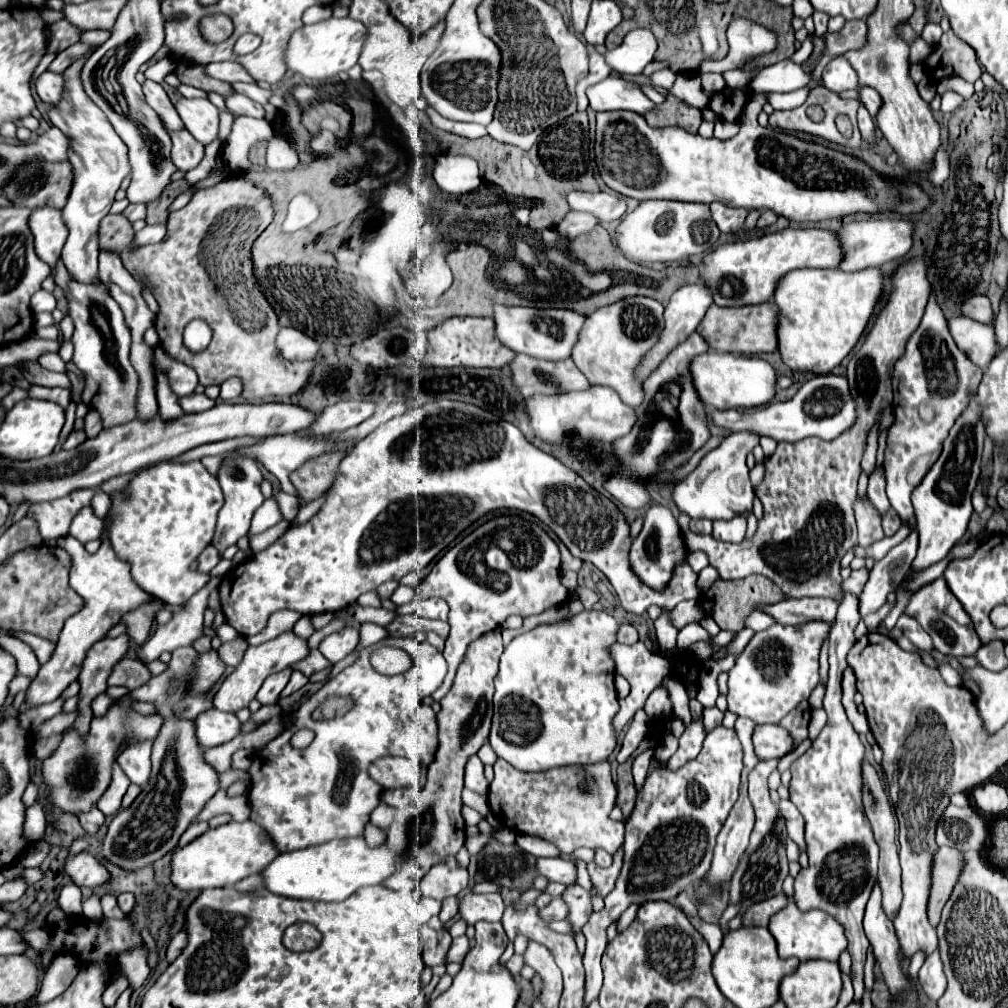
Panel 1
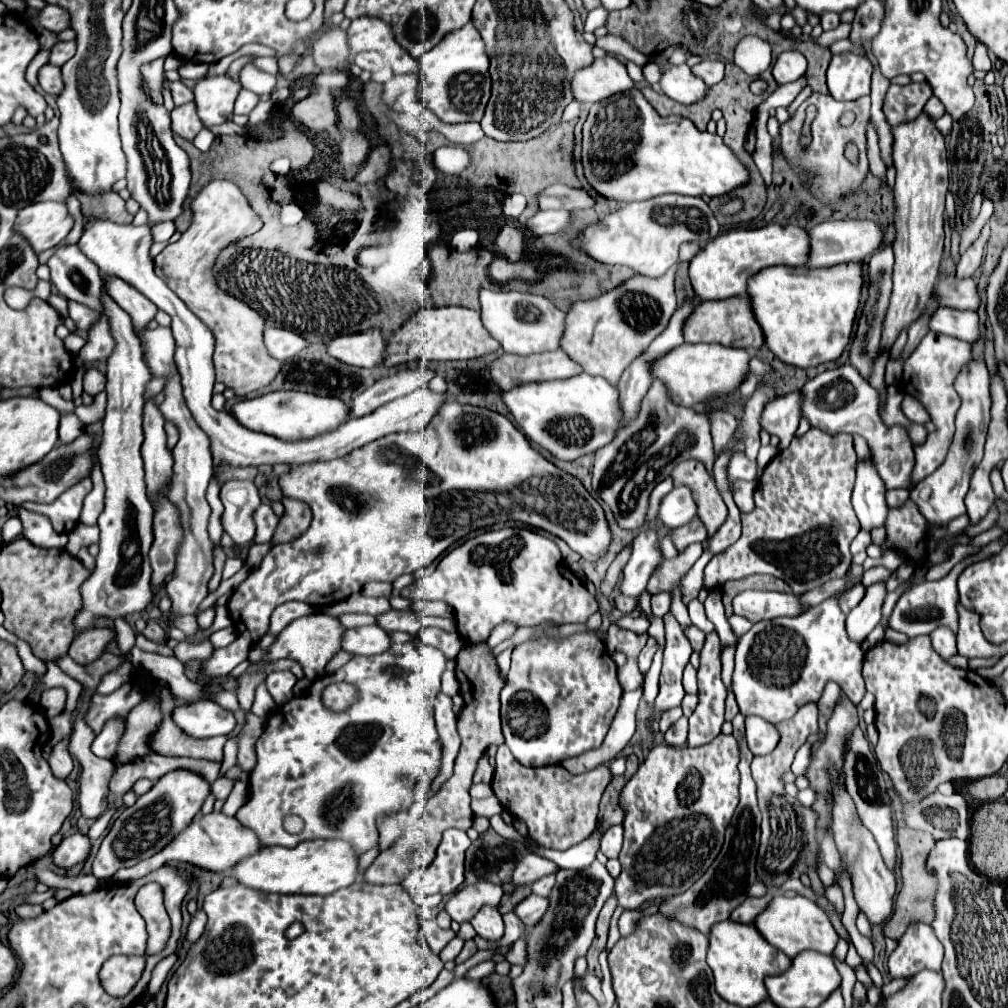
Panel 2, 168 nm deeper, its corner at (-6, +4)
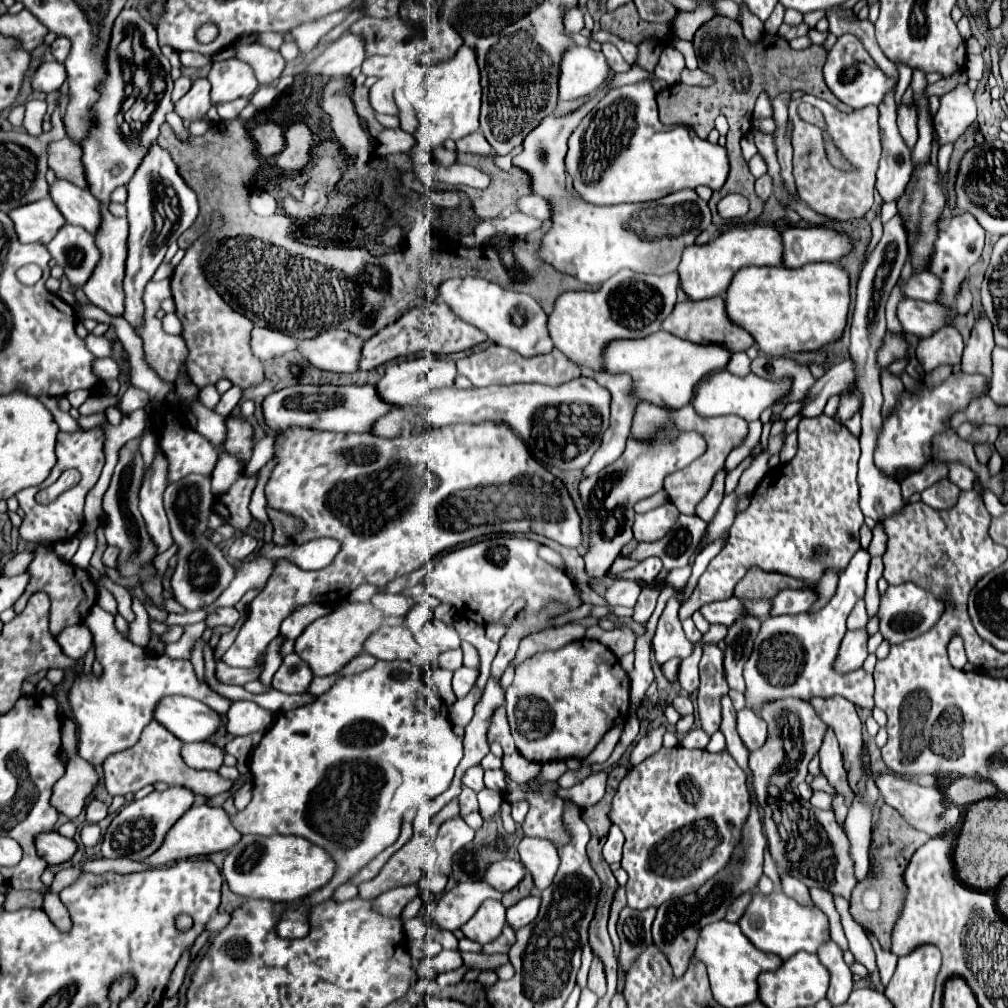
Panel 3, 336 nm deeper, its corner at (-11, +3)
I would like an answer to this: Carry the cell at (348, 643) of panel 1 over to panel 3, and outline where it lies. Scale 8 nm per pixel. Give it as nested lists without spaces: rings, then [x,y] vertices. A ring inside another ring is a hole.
[[[380,627],[364,645],[366,653],[374,655],[382,661],[396,661],[396,659],[412,659],[418,651],[418,643],[410,629],[406,627]]]

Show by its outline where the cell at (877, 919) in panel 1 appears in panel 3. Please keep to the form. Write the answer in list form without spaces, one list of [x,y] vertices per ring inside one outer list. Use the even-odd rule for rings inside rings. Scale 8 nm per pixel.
[[[830,727],[826,729],[826,735],[824,735],[824,741],[822,741],[822,747],[820,747],[820,769],[822,769],[822,775],[826,775],[826,779],[830,781],[830,785],[836,787],[836,791],[840,795],[846,795],[846,803],[850,805],[854,793],[848,787],[846,771],[844,771],[844,765],[842,765],[842,755],[840,755],[840,749],[838,749],[838,741],[832,735]]]

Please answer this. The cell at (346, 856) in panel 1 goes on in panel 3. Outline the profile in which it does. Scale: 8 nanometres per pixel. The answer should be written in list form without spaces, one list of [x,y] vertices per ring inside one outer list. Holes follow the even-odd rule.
[[[242,835],[240,843],[226,853],[222,875],[226,877],[230,891],[240,897],[290,903],[326,885],[334,875],[334,863],[322,847],[302,837]]]

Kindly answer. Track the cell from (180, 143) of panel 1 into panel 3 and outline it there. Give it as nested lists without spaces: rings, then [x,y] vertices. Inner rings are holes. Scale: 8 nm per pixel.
[[[200,77],[200,79],[192,81],[190,91],[176,103],[176,113],[182,119],[196,121],[196,119],[202,119],[208,113],[210,107],[212,107],[212,103],[210,103],[210,83],[208,83],[208,79]]]

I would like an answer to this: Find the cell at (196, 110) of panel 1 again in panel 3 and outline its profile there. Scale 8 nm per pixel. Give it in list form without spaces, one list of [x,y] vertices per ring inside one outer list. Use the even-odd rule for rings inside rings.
[[[240,59],[216,61],[208,73],[208,81],[212,85],[212,103],[232,101],[238,97],[252,97],[258,89],[258,81],[254,77],[252,67]]]

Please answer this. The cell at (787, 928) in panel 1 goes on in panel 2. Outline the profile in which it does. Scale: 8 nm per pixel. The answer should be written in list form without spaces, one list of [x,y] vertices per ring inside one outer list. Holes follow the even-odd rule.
[[[775,894],[771,904],[759,914],[759,918],[755,918],[755,926],[769,944],[785,952],[789,958],[795,958],[801,950],[817,950],[823,954],[831,954],[839,942],[839,934],[833,930],[827,914],[815,902],[803,896],[785,898],[783,894]]]

